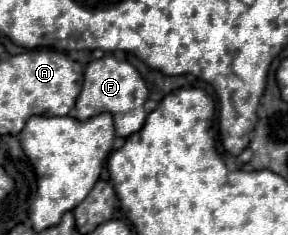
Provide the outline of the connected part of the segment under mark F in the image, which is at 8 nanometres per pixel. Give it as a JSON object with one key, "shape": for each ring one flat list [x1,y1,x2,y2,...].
{"shape":[[110,55,90,61,84,73,84,85,82,93,76,99,76,111,74,117,80,121,90,119,92,115,100,113,112,113,114,125,116,125,116,135,118,137,130,137,132,133,140,131,140,127,146,121,146,111,144,103,148,99,148,89,140,77,140,73,126,63,126,60,114,59]]}

